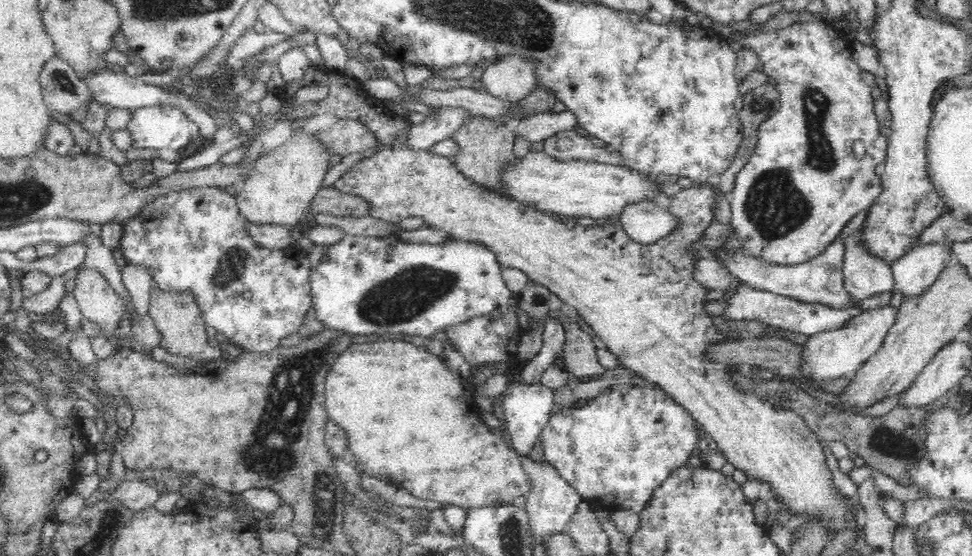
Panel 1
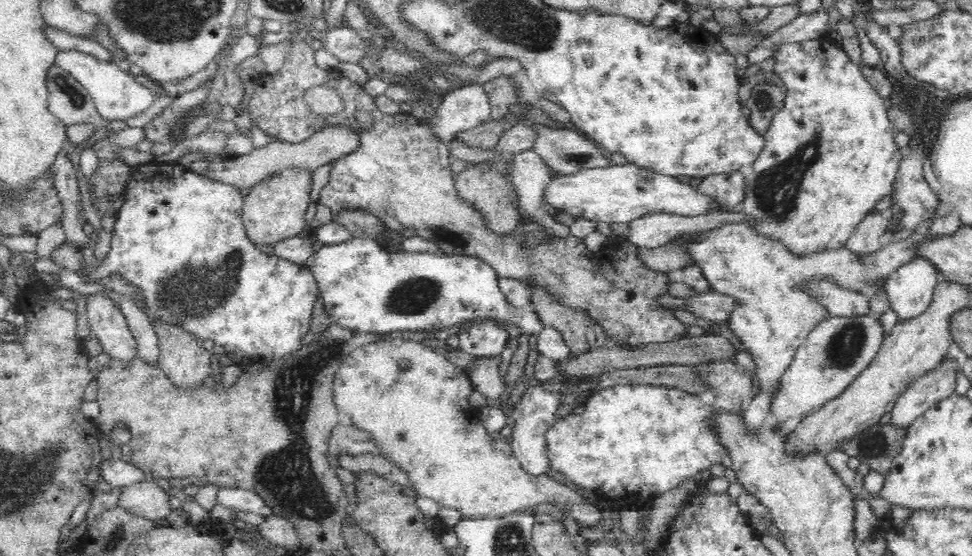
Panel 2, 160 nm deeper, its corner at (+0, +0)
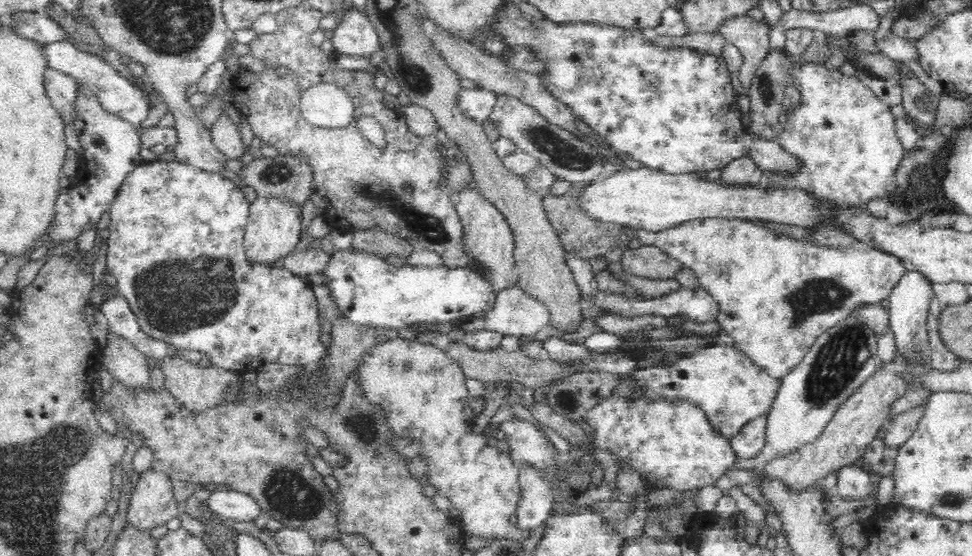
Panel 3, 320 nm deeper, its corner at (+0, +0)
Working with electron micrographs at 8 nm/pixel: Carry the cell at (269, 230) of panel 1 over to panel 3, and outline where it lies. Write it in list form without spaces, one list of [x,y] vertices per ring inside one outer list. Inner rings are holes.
[[[315,244],[299,251],[291,250],[281,258],[281,261],[287,270],[307,277],[310,274],[324,274],[324,266],[329,256],[318,244]]]

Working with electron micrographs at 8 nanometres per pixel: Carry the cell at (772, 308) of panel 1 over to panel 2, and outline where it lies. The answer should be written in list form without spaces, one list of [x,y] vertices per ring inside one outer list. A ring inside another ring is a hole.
[[[718,291],[702,292],[686,299],[685,309],[694,316],[716,322],[727,322],[740,306],[738,299]]]

